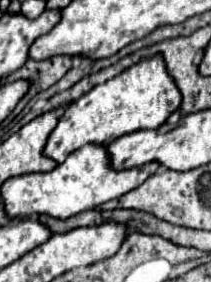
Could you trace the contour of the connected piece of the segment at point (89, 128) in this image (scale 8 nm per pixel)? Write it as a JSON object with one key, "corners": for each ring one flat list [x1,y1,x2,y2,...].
{"corners":[[161,54,143,58,129,70,123,70,119,76,95,86,85,96,71,102,61,114,57,128,51,132,43,154,61,164,71,152,79,150,85,144,111,144,113,140,135,130,159,128,179,108,179,104,181,92,167,72]]}

